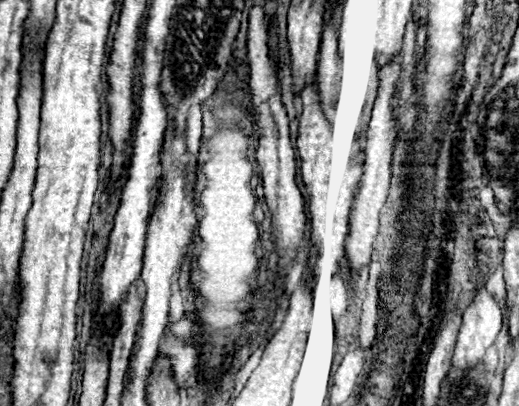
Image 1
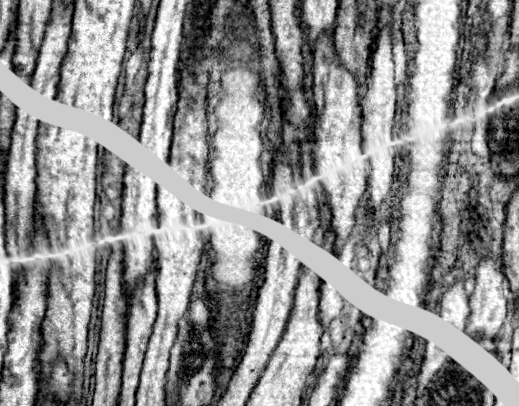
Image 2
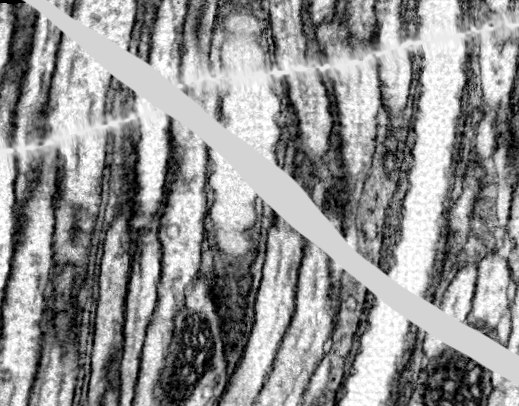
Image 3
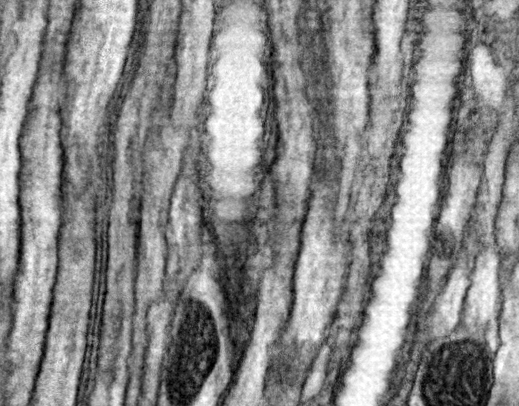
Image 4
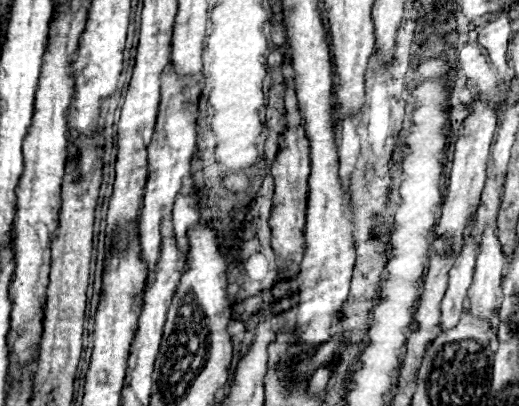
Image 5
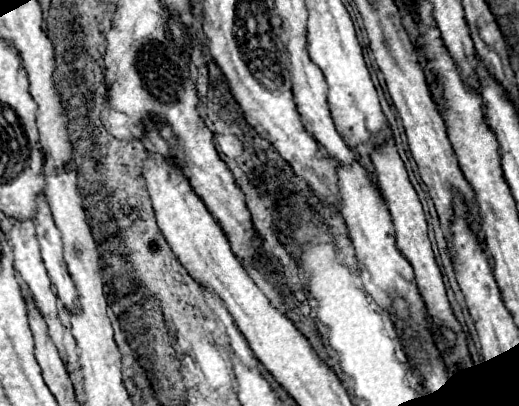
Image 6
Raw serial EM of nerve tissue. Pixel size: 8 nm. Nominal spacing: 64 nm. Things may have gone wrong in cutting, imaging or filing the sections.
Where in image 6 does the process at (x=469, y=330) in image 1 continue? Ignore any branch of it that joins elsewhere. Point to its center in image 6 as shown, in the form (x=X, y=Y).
(x=26, y=259)

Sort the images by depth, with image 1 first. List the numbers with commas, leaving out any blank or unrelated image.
1, 2, 3, 4, 5, 6

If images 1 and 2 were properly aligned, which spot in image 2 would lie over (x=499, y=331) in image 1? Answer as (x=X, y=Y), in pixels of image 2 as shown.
(x=504, y=319)

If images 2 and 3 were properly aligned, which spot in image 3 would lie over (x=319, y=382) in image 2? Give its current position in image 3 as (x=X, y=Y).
(x=320, y=384)

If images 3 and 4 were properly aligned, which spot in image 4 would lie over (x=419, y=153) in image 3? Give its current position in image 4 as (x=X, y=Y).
(x=407, y=164)

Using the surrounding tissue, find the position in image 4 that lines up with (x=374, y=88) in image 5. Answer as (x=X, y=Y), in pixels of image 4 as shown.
(x=376, y=90)

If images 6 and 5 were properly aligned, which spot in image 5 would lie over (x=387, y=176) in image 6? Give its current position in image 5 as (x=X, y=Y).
(x=135, y=166)

